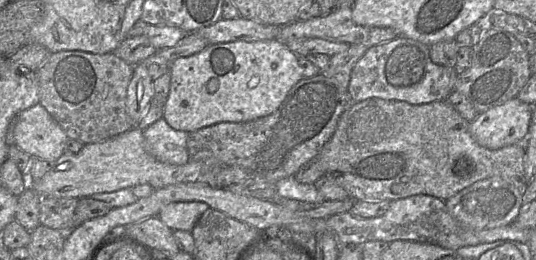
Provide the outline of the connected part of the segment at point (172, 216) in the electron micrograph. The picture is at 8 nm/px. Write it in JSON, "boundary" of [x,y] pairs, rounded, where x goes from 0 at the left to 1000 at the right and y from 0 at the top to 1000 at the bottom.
{"boundary":[[[321,777],[295,823],[304,858],[321,885],[353,888],[360,881],[377,823],[392,796],[381,777]]]}

